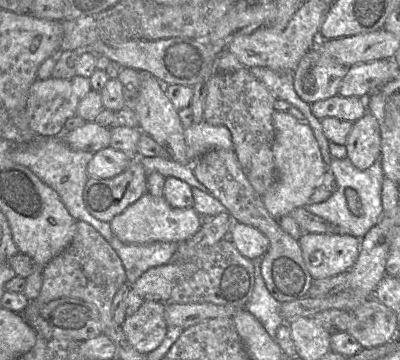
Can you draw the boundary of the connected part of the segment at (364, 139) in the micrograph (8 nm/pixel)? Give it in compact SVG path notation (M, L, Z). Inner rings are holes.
M369 112L352 123L345 147L347 158L359 170L370 168L381 155L381 135L377 119Z

